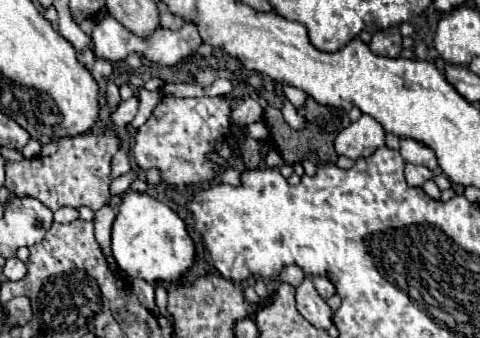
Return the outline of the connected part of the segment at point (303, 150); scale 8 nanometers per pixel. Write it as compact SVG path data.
M307 98L305 106L299 108L299 112L307 118L307 128L305 128L305 130L293 130L293 128L283 120L281 110L277 110L277 108L267 106L267 108L263 110L263 120L265 120L265 124L267 124L269 130L271 130L271 144L279 150L279 154L283 156L283 160L285 160L287 164L301 162L307 152L317 152L323 162L335 164L335 162L337 162L337 154L335 154L335 148L333 148L333 140L335 140L335 136L337 136L345 126L349 126L349 116L347 116L347 112L345 112L345 110L339 110L339 108L321 106L321 104L317 104L313 98Z

